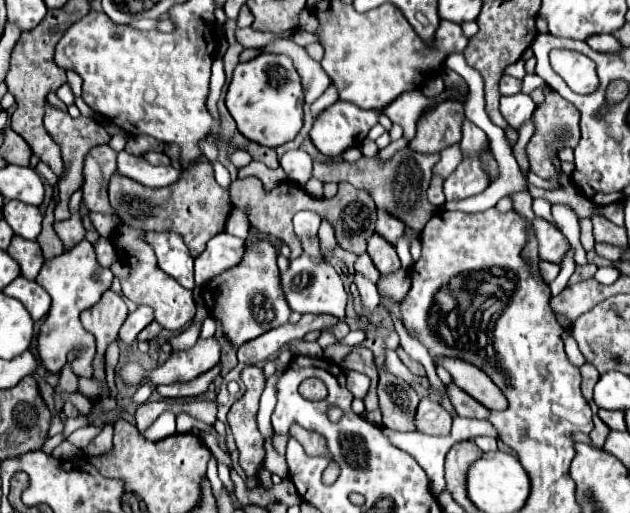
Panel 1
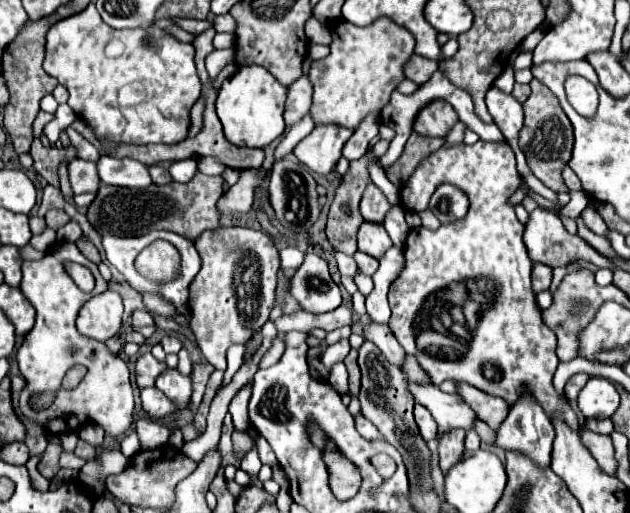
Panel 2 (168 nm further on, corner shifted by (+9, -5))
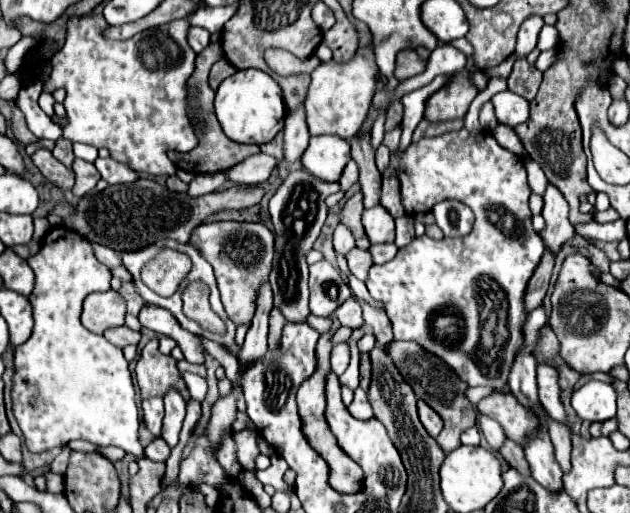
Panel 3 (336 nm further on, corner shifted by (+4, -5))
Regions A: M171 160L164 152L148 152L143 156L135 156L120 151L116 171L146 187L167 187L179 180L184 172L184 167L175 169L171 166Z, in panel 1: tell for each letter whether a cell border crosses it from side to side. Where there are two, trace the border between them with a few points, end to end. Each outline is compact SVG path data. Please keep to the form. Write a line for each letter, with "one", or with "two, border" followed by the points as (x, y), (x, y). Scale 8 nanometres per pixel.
A: two, border (142, 158), (152, 165), (169, 164)

